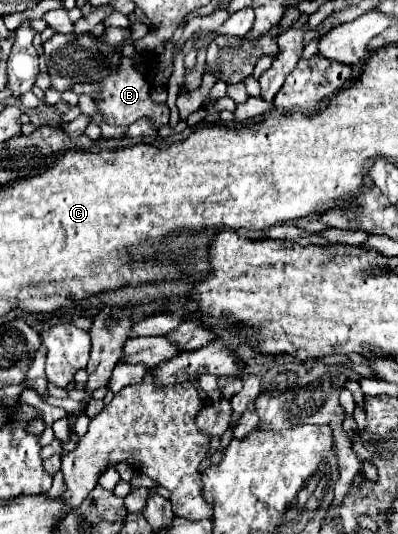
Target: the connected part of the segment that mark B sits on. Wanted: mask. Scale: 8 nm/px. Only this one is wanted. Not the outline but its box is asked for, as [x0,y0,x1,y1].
[71,57,169,129]

